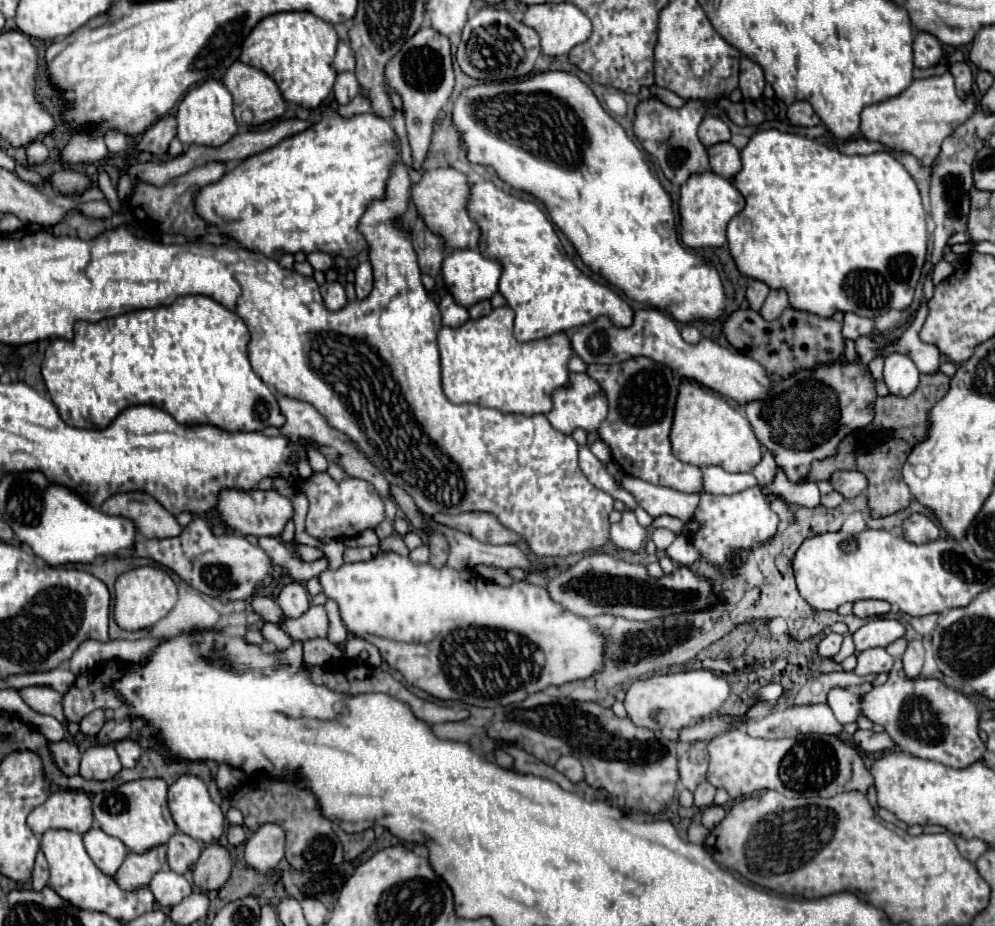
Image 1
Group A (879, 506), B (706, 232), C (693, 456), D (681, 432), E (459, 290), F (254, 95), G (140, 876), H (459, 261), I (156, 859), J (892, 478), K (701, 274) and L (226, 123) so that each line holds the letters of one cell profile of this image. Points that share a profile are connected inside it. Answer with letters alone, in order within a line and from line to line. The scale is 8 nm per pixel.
A J
B
C D
E H
F
G I
K
L

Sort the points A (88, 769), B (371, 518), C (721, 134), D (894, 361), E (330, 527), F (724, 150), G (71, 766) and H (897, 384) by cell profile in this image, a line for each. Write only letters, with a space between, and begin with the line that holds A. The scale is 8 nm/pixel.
A
B E
C
D H
F
G

